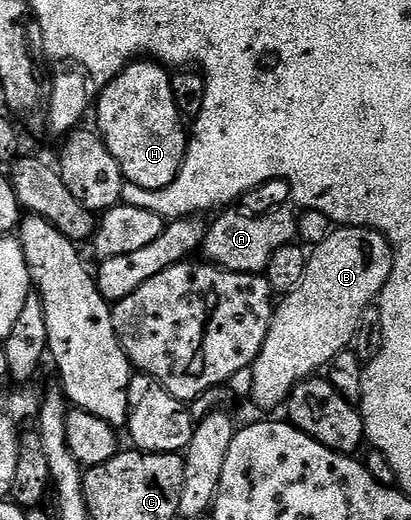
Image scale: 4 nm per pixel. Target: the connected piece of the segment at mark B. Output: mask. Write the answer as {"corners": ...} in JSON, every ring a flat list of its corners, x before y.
{"corners":[[340,225,323,241,311,248,302,281,284,299,275,304,272,324,266,333,266,341,250,368,252,375,252,399,260,407,276,407,285,402,292,388,303,379,313,378,319,369,327,368,338,353,353,346,358,321,362,313,379,300,380,291,392,276,392,247,383,235,368,227]]}

